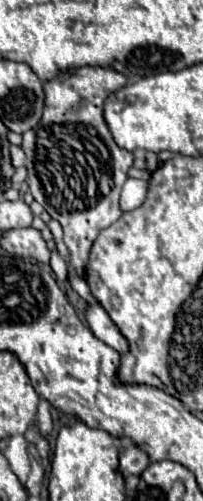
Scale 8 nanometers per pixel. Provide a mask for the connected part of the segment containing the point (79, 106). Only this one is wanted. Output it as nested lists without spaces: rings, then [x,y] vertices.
[[[81,67],[71,71],[64,71],[57,81],[45,83],[45,111],[41,123],[23,135],[23,151],[27,155],[27,171],[29,171],[29,189],[35,201],[61,223],[65,233],[65,245],[71,253],[71,267],[79,277],[83,277],[85,261],[89,259],[89,249],[97,237],[97,233],[113,221],[121,217],[119,209],[119,193],[127,179],[127,171],[133,165],[133,153],[117,147],[113,141],[101,105],[105,97],[125,85],[125,75],[113,71],[111,67]]]

